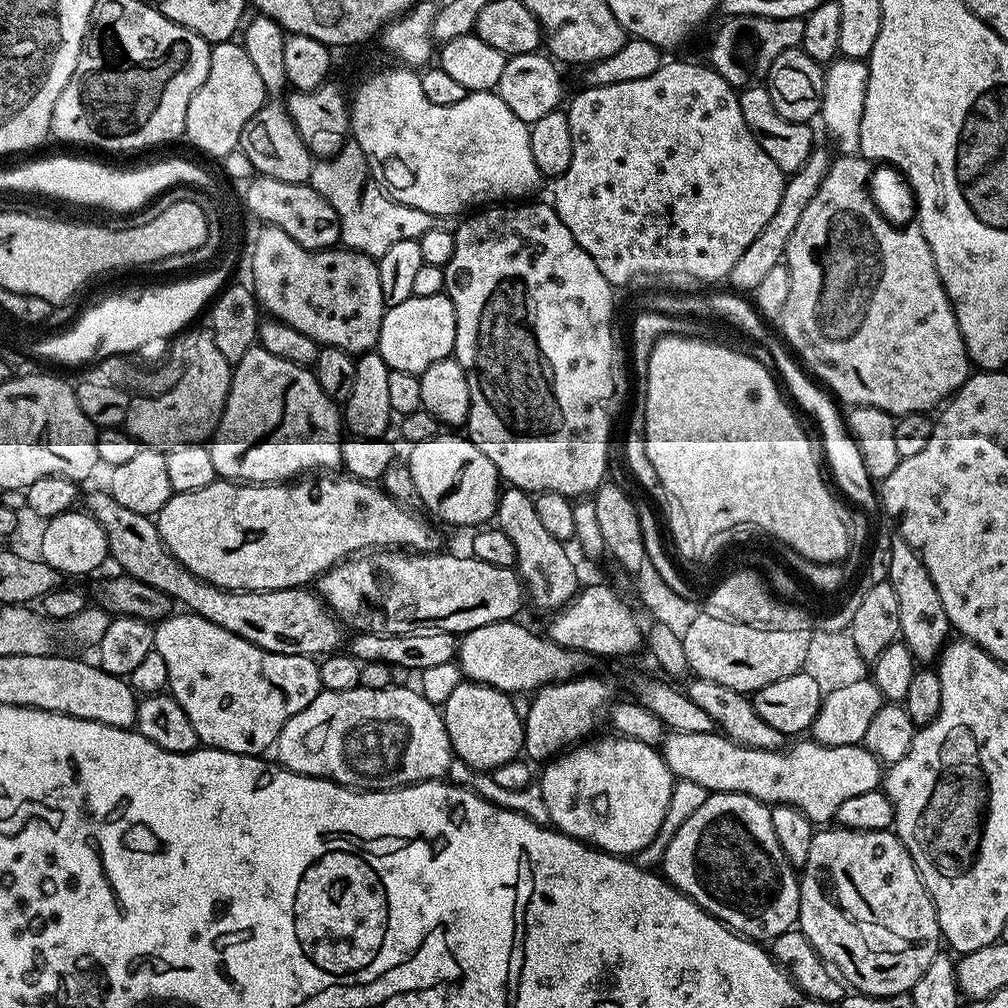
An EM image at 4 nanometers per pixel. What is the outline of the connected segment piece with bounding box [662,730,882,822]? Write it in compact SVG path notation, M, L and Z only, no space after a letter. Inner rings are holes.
M716 730L702 734L669 731L662 741L662 755L673 777L698 782L710 794L741 792L769 806L790 804L813 822L831 821L846 798L881 787L882 765L867 748L860 744L831 748L811 738L804 739L793 748L773 750L747 748Z

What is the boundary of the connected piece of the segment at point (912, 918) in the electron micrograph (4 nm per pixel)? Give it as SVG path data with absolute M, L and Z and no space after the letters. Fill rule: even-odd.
M828 826L825 832L817 831L810 842L810 858L806 858L804 867L799 873L800 882L800 918L798 930L814 946L814 950L824 960L824 963L831 966L838 973L841 980L849 989L860 992L863 996L903 996L911 993L912 988L926 974L926 966L936 957L942 948L942 937L936 908L920 880L918 870L912 865L910 854L906 846L896 837L895 831L885 830L883 832L858 832L851 828L839 826Z

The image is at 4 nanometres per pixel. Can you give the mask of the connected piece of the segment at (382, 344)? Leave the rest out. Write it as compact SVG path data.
M443 294L435 296L411 296L406 302L391 305L385 311L380 327L380 337L375 351L391 370L419 376L434 362L447 360L456 347L456 315L450 298Z

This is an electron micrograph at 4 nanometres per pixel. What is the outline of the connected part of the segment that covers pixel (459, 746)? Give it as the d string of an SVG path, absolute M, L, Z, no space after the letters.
M463 682L442 703L444 725L448 731L448 741L452 743L453 753L460 756L472 770L493 770L517 759L524 747L524 720L513 704L513 697L507 692L500 692L485 684Z

